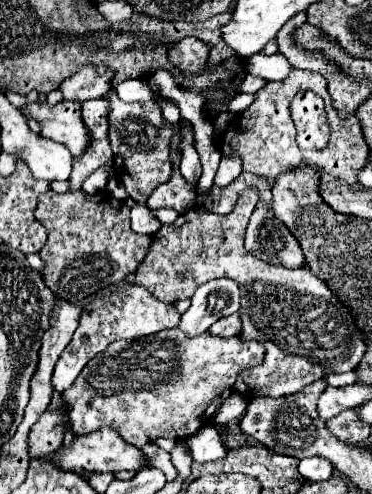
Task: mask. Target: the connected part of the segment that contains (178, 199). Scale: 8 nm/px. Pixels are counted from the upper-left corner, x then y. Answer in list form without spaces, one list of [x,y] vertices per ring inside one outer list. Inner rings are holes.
[[[177,133],[171,143],[171,159],[173,159],[173,179],[165,185],[159,185],[147,199],[149,209],[175,209],[179,213],[185,213],[189,207],[195,205],[195,189],[181,177],[179,164],[182,158],[179,145],[181,140]]]

